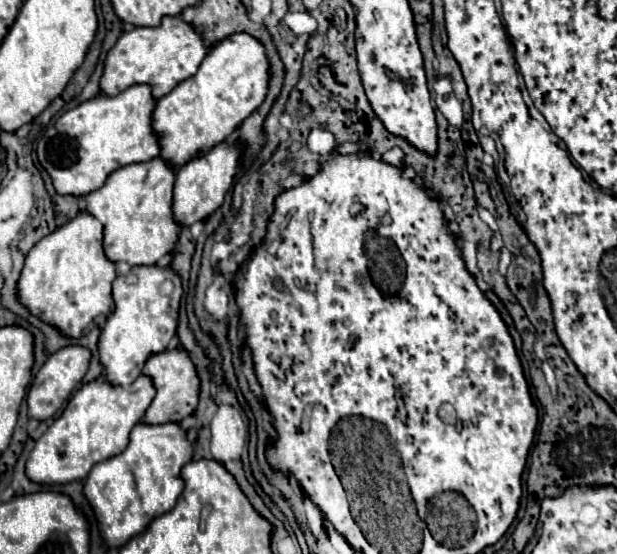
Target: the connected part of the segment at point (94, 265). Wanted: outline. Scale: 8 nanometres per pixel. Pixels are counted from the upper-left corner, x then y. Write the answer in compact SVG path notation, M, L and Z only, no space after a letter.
M81 211L77 217L57 227L53 233L43 237L33 249L27 253L25 267L19 279L19 299L25 303L31 313L39 315L43 321L55 325L63 335L81 337L89 333L93 327L105 323L105 319L113 313L115 303L111 297L111 283L117 277L117 265L107 259L103 251L103 223L95 219L89 211Z

